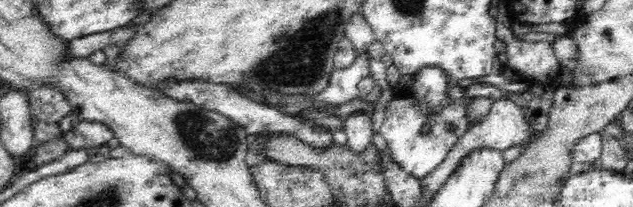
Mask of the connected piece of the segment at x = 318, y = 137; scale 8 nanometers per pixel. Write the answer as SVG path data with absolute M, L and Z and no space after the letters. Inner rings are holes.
M171 79L171 87L163 89L163 93L171 99L186 100L198 104L199 107L218 111L221 115L227 116L241 127L244 127L244 130L251 136L263 132L291 135L301 140L301 142L319 149L332 146L333 143L332 131L320 129L319 125L311 122L307 123L299 115L293 116L289 113L281 113L281 111L274 107L262 102L255 102L246 95L239 94L237 91L232 91L232 89L227 89L227 87L211 87L211 83L179 83L179 87L175 87L175 79ZM231 93L235 93L235 95L231 95Z

